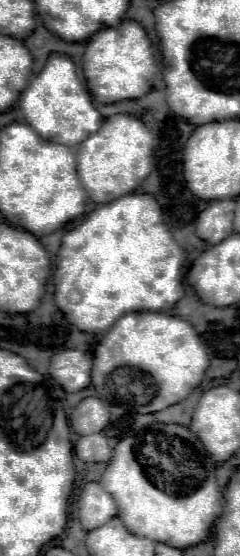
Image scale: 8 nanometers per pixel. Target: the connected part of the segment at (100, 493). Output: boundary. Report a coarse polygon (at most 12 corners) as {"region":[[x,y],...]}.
{"region":[[88,482],[78,500],[86,532],[118,514],[114,498]]}

